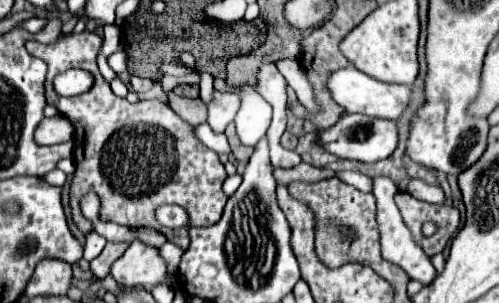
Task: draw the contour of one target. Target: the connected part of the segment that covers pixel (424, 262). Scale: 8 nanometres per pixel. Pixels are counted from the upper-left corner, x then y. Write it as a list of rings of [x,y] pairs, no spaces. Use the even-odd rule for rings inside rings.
[[[383,176],[373,178],[373,196],[377,198],[377,220],[379,220],[379,230],[381,230],[383,258],[393,262],[393,264],[403,266],[403,270],[407,272],[407,276],[411,280],[419,280],[423,286],[429,286],[435,280],[437,272],[431,264],[431,258],[415,244],[415,240],[411,240],[411,232],[407,232],[407,226],[403,224],[403,220],[399,216],[399,210],[395,208],[395,202],[393,202],[395,192],[397,192],[397,188],[389,178],[383,178]]]

